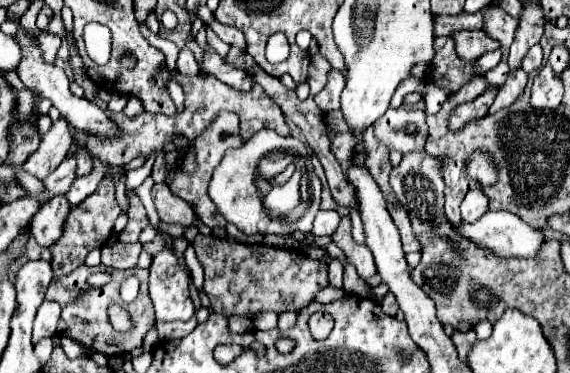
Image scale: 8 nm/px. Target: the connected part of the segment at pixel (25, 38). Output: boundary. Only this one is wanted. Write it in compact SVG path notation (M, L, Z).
M20 17L16 19L16 25L18 25L18 33L16 33L16 43L20 43L20 51L22 51L22 59L20 59L20 67L16 67L16 73L20 77L20 81L30 87L30 89L36 89L40 91L46 99L52 101L52 105L64 115L64 119L76 129L76 131L84 131L88 135L98 135L102 139L112 139L112 137L120 137L120 129L116 127L116 123L112 123L112 119L108 119L104 115L104 111L90 103L88 99L84 97L76 97L72 95L70 87L68 87L68 77L64 73L62 67L58 65L52 65L52 63L46 63L44 57L42 57L42 49L40 49L40 43L34 35L30 35L22 25L20 25Z

